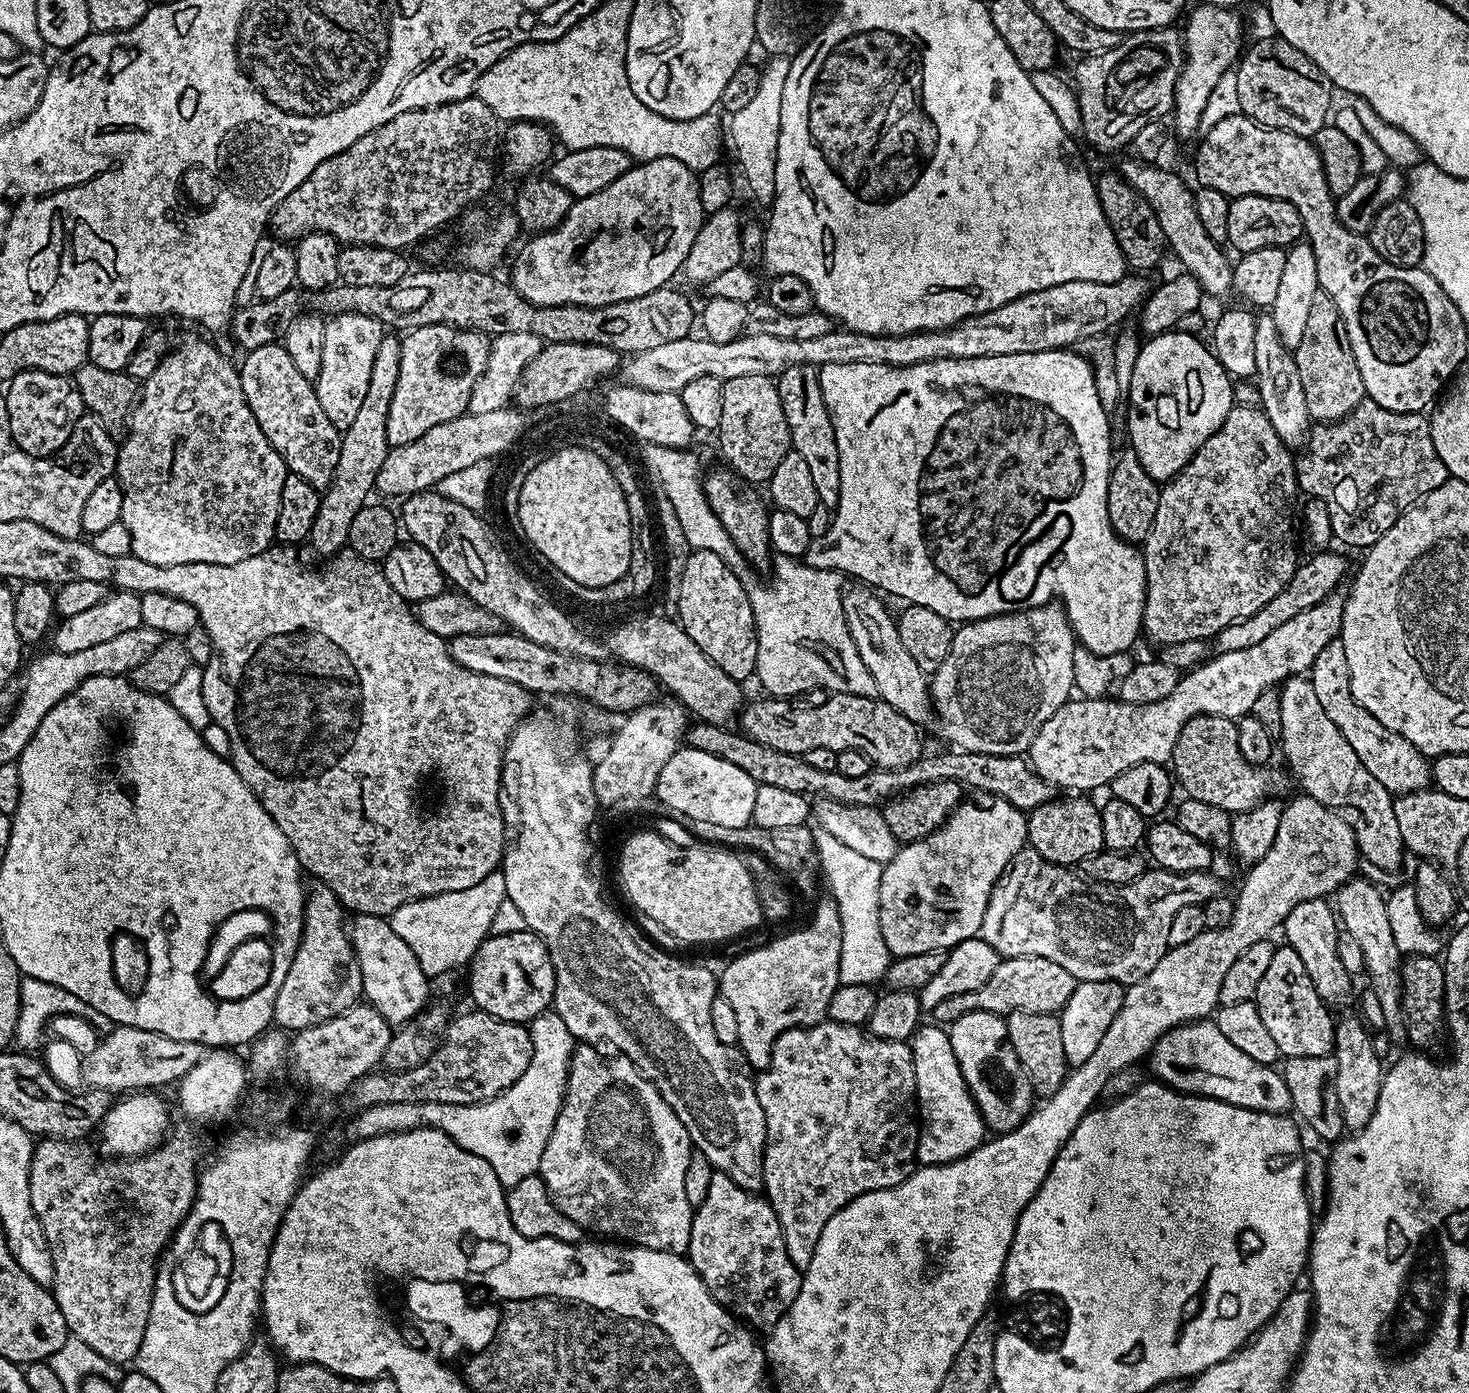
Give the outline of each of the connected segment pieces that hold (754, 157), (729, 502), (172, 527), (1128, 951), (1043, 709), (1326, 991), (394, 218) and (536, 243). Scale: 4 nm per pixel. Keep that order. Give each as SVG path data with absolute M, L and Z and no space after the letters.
M774 56L764 65L758 91L754 99L742 110L731 113L726 124L726 132L730 144L736 147L736 160L740 163L740 172L748 183L750 191L756 195L756 200L764 206L771 205L772 197L776 195L776 159L778 158L778 134L782 126L782 90L786 87L786 78L790 74L791 59L787 56Z
M719 466L712 473L703 477L704 494L714 514L721 520L726 533L734 540L735 546L741 551L750 565L757 569L763 569L763 564L774 556L772 543L768 541L768 514L769 509L764 508L760 496L755 487L747 480L741 480L731 468Z
M184 340L180 345L178 343L171 349L165 359L161 362L156 370L148 378L143 380L142 387L138 392L138 399L135 407L131 411L128 419L127 433L122 443L119 445L116 453L116 471L114 473L124 493L122 494L122 514L120 520L126 526L126 530L130 530L130 540L132 542L132 555L142 558L142 562L154 562L154 566L182 566L190 562L210 562L211 564L233 564L234 562L242 562L242 558L250 558L259 552L267 552L273 547L276 540L276 523L278 522L278 506L282 502L282 482L289 475L289 470L284 464L284 459L278 454L278 450L274 450L274 446L270 446L270 442L266 438L266 434L262 434L262 426L258 426L258 422L254 418L254 414L250 410L250 406L246 402L246 394L242 394L242 382L240 381L239 367L234 363L231 364L218 349L212 344L207 344L204 340Z
M1026 846L1012 859L1008 871L993 886L988 905L986 906L986 912L982 914L982 926L978 933L979 939L984 940L990 946L994 946L994 950L1004 958L1010 956L1050 958L1050 962L1058 962L1058 966L1062 966L1065 970L1070 970L1070 974L1074 974L1077 982L1081 980L1109 980L1125 986L1137 984L1139 980L1146 978L1146 974L1150 974L1150 970L1154 970L1154 966L1158 966L1160 959L1168 953L1170 922L1174 922L1174 914L1178 914L1178 910L1182 910L1182 906L1194 906L1195 904L1203 906L1210 898L1221 895L1222 892L1220 880L1212 870L1190 873L1174 873L1163 870L1153 871L1145 870L1139 878L1129 884L1098 884L1085 880L1079 871L1073 870L1071 867L1046 862L1042 858L1042 854L1038 854L1032 848Z
M1053 602L1043 604L1042 607L1028 608L1026 611L1008 612L1006 615L996 615L990 618L972 620L963 623L952 636L946 658L942 660L940 668L931 675L929 692L932 694L932 701L938 714L941 724L940 732L948 740L953 740L957 749L966 752L976 752L979 756L1024 756L1029 751L1031 743L1034 742L1039 728L1052 714L1071 699L1074 685L1074 650L1078 647L1072 626L1068 620L1068 613L1062 604Z
M1327 899L1307 900L1290 910L1290 914L1284 920L1282 933L1286 939L1287 947L1302 958L1302 966L1306 966L1306 974L1310 974L1310 982L1314 982L1314 990L1318 990L1325 1005L1344 1004L1348 995L1352 992L1354 976L1342 966L1342 961L1336 949L1336 937L1338 933L1338 917L1333 905Z
M473 94L449 104L439 104L433 108L415 108L409 112L403 112L394 118L390 118L390 122L370 130L370 134L358 138L358 142L354 142L354 146L326 158L326 162L318 165L310 174L310 178L306 178L306 182L302 182L302 186L290 190L290 194L286 194L286 198L282 198L280 205L272 212L271 231L276 231L280 235L277 237L284 242L295 241L299 237L308 235L309 232L325 232L339 240L341 245L344 246L349 244L373 244L379 248L408 250L411 244L413 246L419 245L425 237L435 233L432 231L435 228L442 227L447 220L453 219L452 221L455 221L465 210L473 207L477 202L483 201L480 199L491 190L492 183L496 180L498 153L501 148L502 121L494 114L494 110L490 110L490 106L486 106L486 102L480 100L479 95Z
M654 158L637 163L618 182L610 182L606 190L598 190L598 194L581 196L573 199L572 209L566 214L566 218L557 228L552 228L548 232L542 232L531 237L532 240L516 256L516 261L512 264L512 276L510 283L512 287L522 294L522 298L529 300L531 304L538 305L539 308L549 308L550 306L562 306L563 304L573 304L583 308L601 308L610 306L614 302L626 302L630 298L642 298L642 294L650 294L650 290L658 290L669 283L672 275L679 273L684 266L686 254L690 254L690 246L694 246L694 238L698 238L698 230L704 225L706 213L702 206L702 198L698 198L698 186L700 181L697 173L691 172L678 158Z

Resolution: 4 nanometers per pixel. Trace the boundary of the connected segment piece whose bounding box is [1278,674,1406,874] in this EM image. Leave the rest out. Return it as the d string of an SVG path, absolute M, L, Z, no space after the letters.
M1307 675L1288 677L1278 691L1282 702L1282 730L1278 733L1280 752L1298 778L1303 793L1322 802L1329 810L1356 810L1361 816L1361 821L1354 826L1357 853L1363 861L1383 871L1397 873L1406 857L1406 849L1395 820L1393 793L1359 761L1350 742L1326 715L1326 710L1322 710L1322 702L1318 702Z

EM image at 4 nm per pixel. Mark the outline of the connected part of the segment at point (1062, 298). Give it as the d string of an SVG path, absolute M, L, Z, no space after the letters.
M1126 274L1118 282L1062 282L1062 286L1050 286L1046 290L1038 290L1008 302L1006 306L998 306L986 314L978 314L958 322L953 328L943 328L937 332L911 332L901 336L871 336L847 330L834 330L830 334L821 334L818 338L806 338L806 342L798 342L794 338L773 338L770 334L744 334L738 340L730 342L714 342L689 334L686 338L678 338L678 342L665 342L655 350L635 353L632 360L623 365L623 383L633 388L650 390L651 392L680 392L693 378L713 376L725 381L730 378L742 378L746 374L762 374L773 378L780 377L790 366L799 364L837 364L838 362L878 362L901 368L914 366L918 362L934 362L942 358L990 358L998 354L1030 354L1062 348L1071 349L1078 340L1086 340L1090 336L1100 336L1111 328L1119 329L1124 319L1133 310L1144 304L1150 292L1150 284L1143 280L1143 275Z

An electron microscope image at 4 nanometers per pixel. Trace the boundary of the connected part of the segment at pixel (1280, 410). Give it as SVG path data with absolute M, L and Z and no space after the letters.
M1257 315L1255 322L1254 383L1256 383L1256 392L1260 395L1259 407L1263 408L1266 418L1270 418L1270 426L1274 426L1274 434L1282 438L1287 448L1303 449L1310 435L1310 417L1306 410L1306 390L1302 390L1302 378L1298 378L1296 357L1282 342L1282 338L1278 338L1278 330L1274 326L1271 315Z

